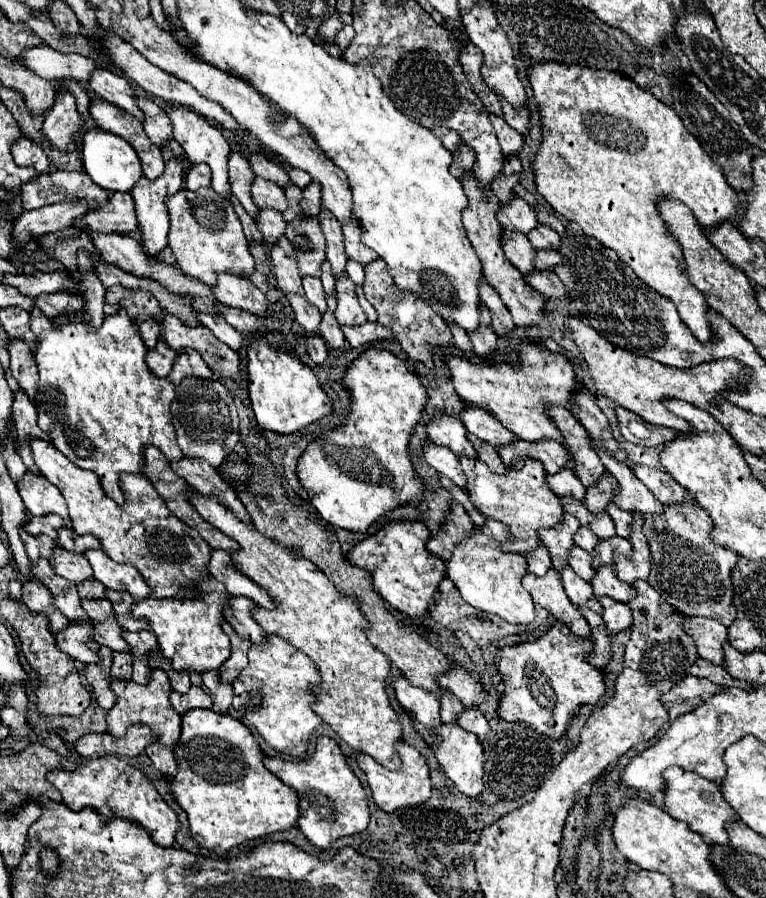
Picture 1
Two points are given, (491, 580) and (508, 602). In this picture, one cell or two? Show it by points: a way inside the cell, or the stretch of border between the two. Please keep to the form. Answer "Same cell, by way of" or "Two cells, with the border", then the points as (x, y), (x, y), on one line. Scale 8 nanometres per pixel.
Same cell, by way of (490, 600)

